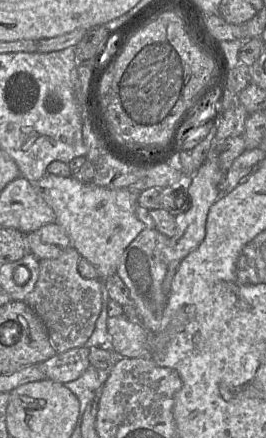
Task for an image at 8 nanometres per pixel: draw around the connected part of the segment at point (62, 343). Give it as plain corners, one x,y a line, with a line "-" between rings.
69,247
56,259
40,260
37,283
24,301
44,323
51,345
58,354
85,345
94,331
102,308
102,280
86,279
80,275
78,263
81,258
74,247

